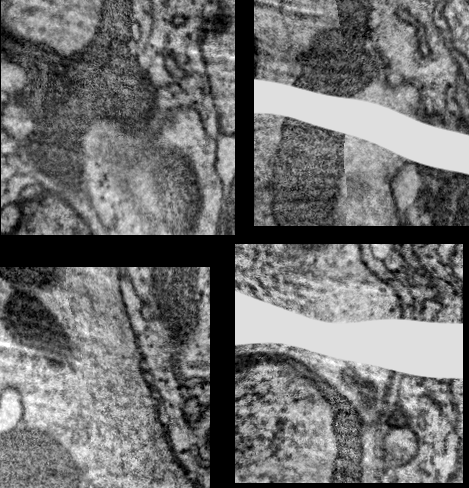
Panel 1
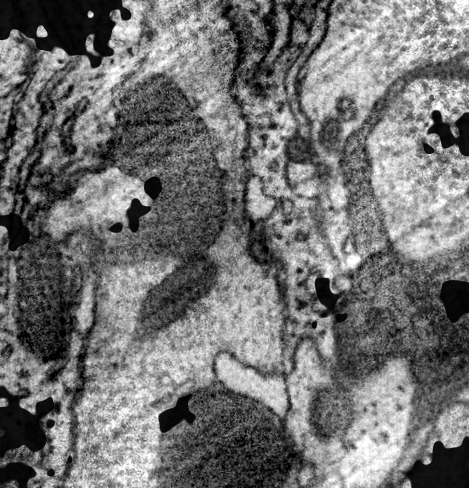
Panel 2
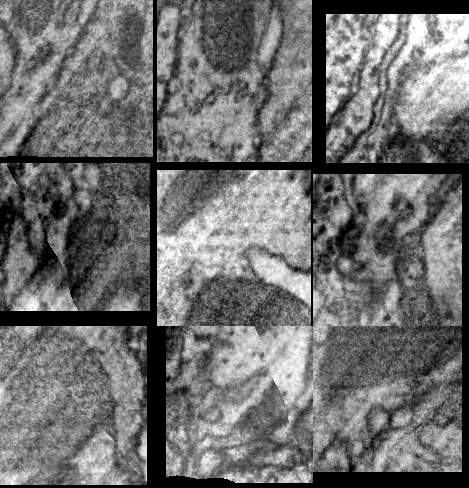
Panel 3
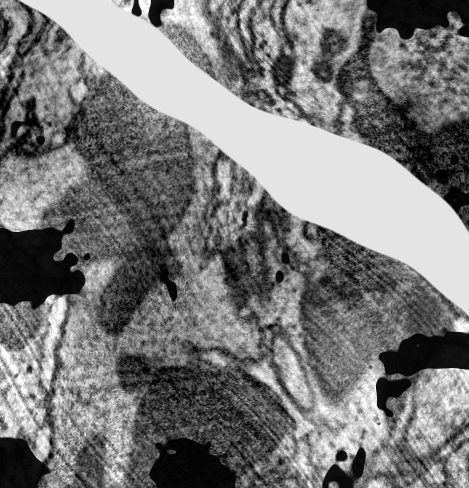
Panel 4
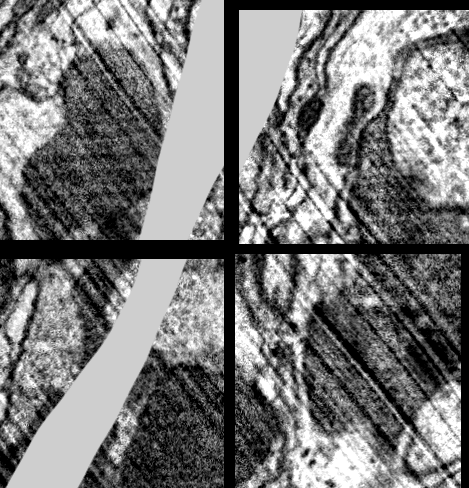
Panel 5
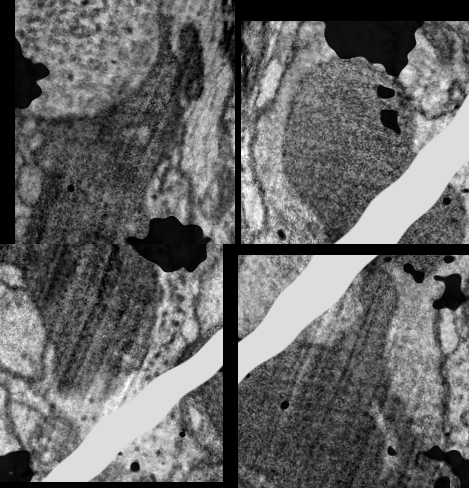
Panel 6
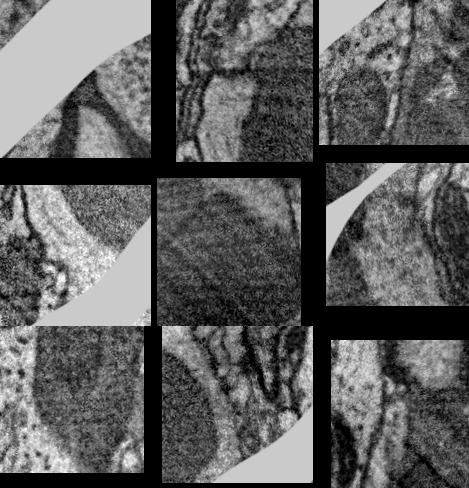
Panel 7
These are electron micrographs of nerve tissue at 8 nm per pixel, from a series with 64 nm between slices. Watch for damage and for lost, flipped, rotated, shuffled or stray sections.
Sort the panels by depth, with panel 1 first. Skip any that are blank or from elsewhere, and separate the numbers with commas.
1, 2, 3, 4, 5, 6, 7

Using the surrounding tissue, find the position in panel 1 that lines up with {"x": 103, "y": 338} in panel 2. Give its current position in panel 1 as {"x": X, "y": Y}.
{"x": 124, "y": 345}

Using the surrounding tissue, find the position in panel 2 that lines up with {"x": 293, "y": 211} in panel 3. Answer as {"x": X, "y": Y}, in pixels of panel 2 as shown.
{"x": 261, "y": 324}

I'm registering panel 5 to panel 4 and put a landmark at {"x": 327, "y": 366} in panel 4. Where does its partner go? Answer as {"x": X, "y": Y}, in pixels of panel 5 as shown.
{"x": 326, "y": 379}

